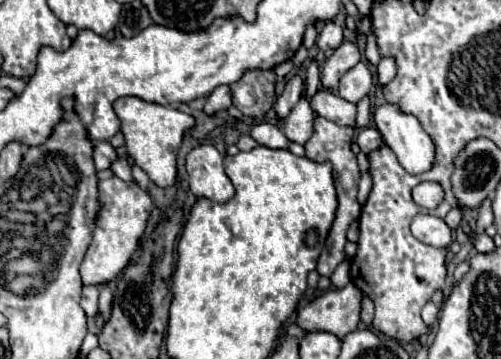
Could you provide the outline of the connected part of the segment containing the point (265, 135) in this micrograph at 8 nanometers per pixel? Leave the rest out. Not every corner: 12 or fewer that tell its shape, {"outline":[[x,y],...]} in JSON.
{"outline":[[263,122],[249,134],[267,148],[287,148],[277,126]]}

